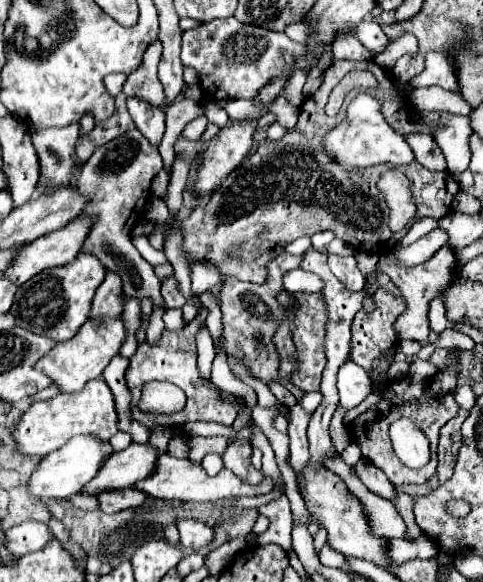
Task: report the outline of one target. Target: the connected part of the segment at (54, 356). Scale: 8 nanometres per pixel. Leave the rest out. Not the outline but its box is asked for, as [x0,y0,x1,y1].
[37,317,125,393]

